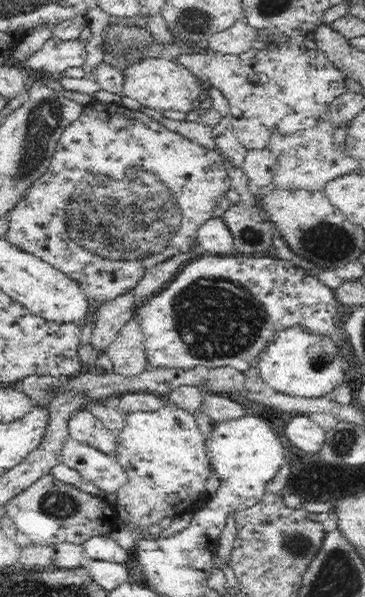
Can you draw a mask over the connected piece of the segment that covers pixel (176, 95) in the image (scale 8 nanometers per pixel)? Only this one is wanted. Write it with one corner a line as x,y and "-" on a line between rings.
153,53
134,58
122,71
125,83
121,87
121,96
136,99
145,108
153,108
160,112
171,109
190,113
191,109
194,109
193,101
204,93
197,78
181,61
173,61
165,55

